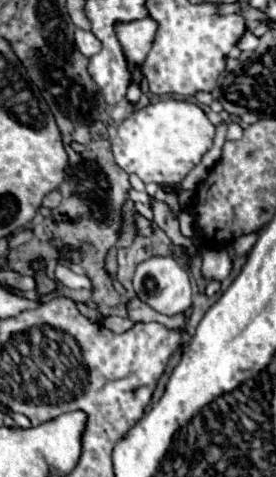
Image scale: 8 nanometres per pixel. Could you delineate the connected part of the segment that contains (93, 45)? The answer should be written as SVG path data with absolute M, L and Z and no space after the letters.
M76 29L74 39L76 39L76 45L78 45L80 53L86 55L86 57L92 57L92 55L96 55L100 51L100 41L90 31Z

